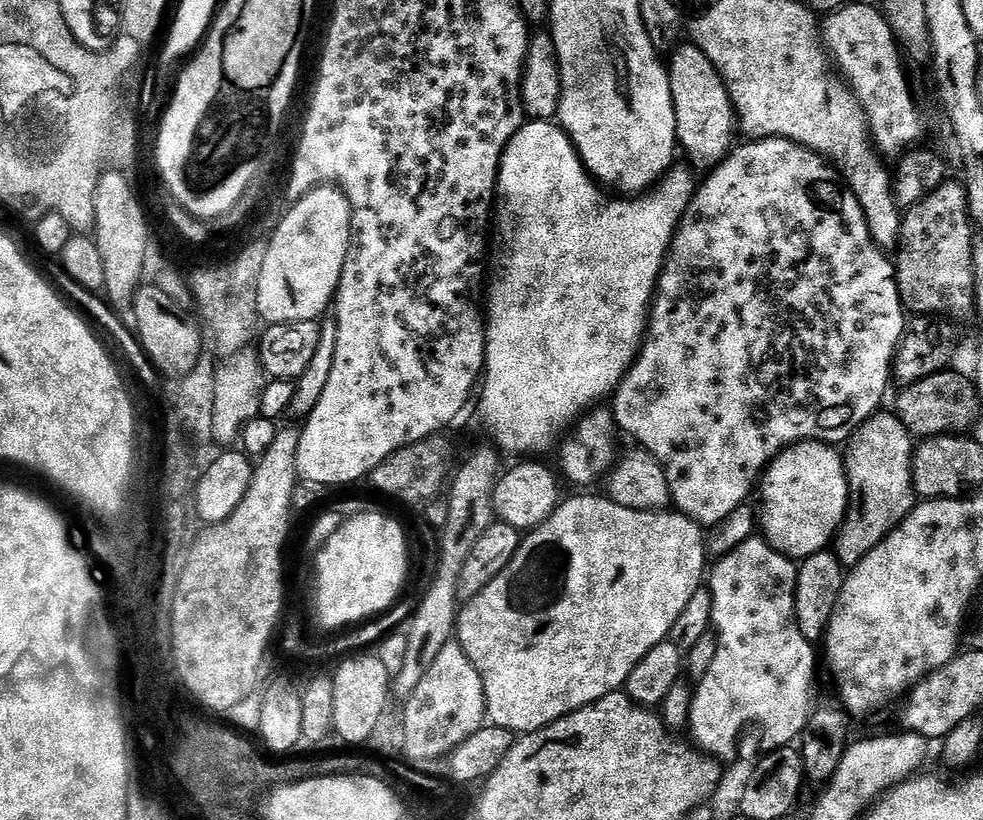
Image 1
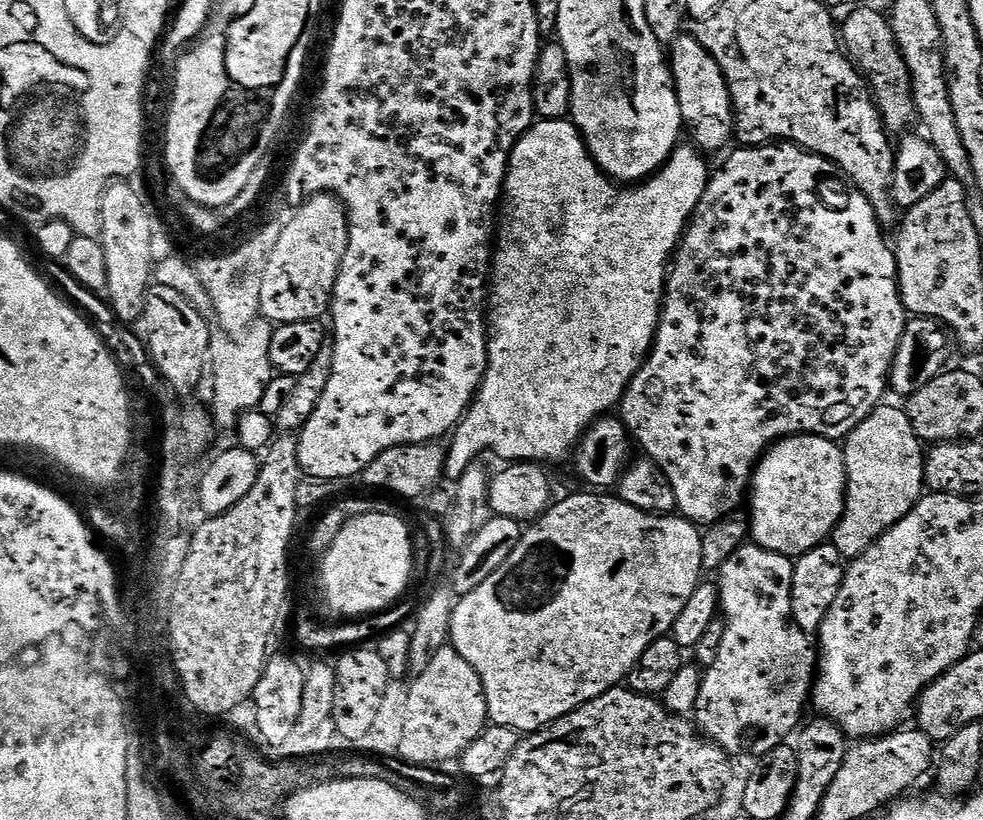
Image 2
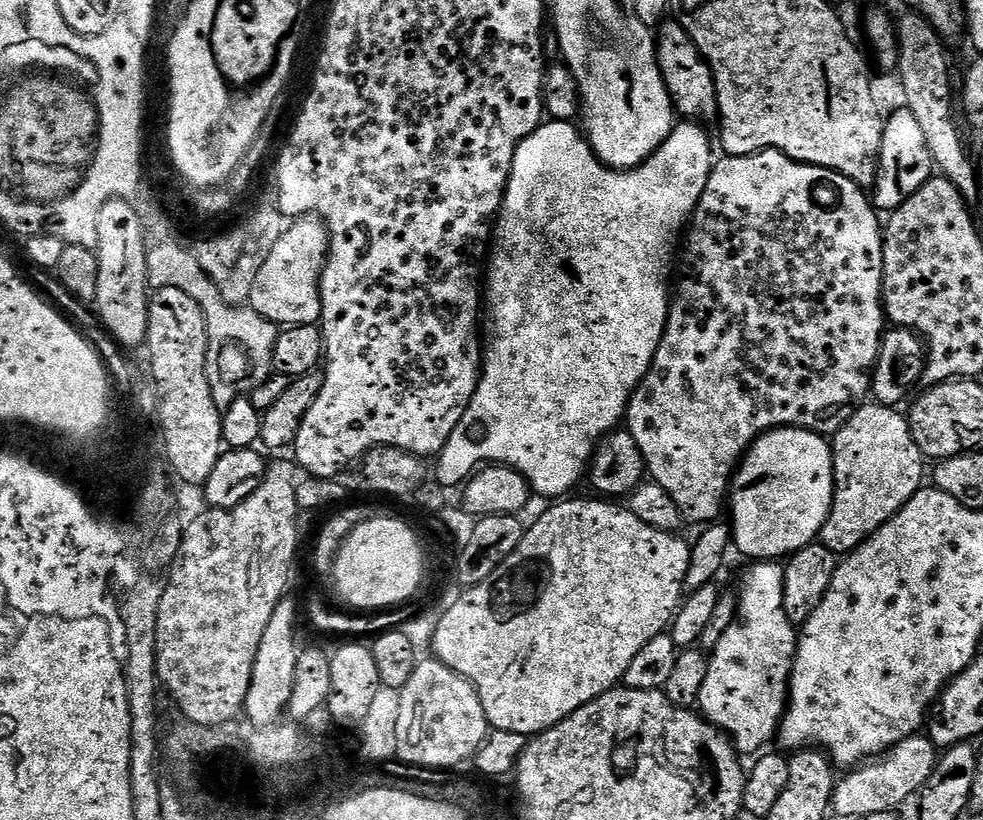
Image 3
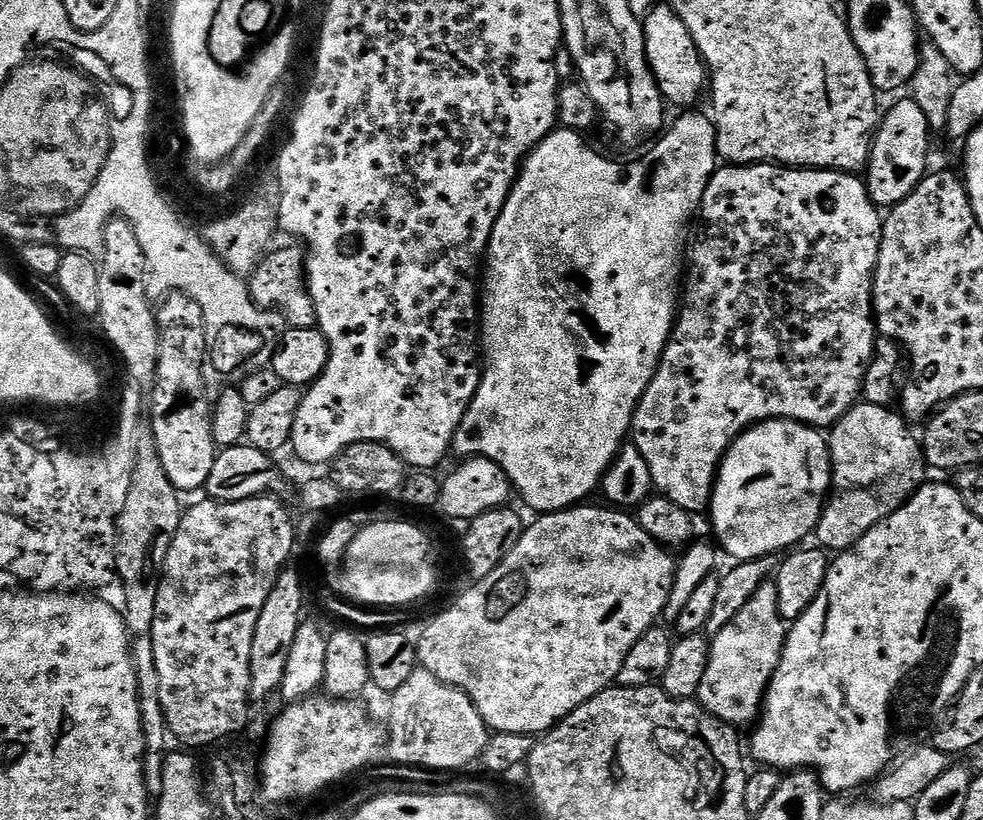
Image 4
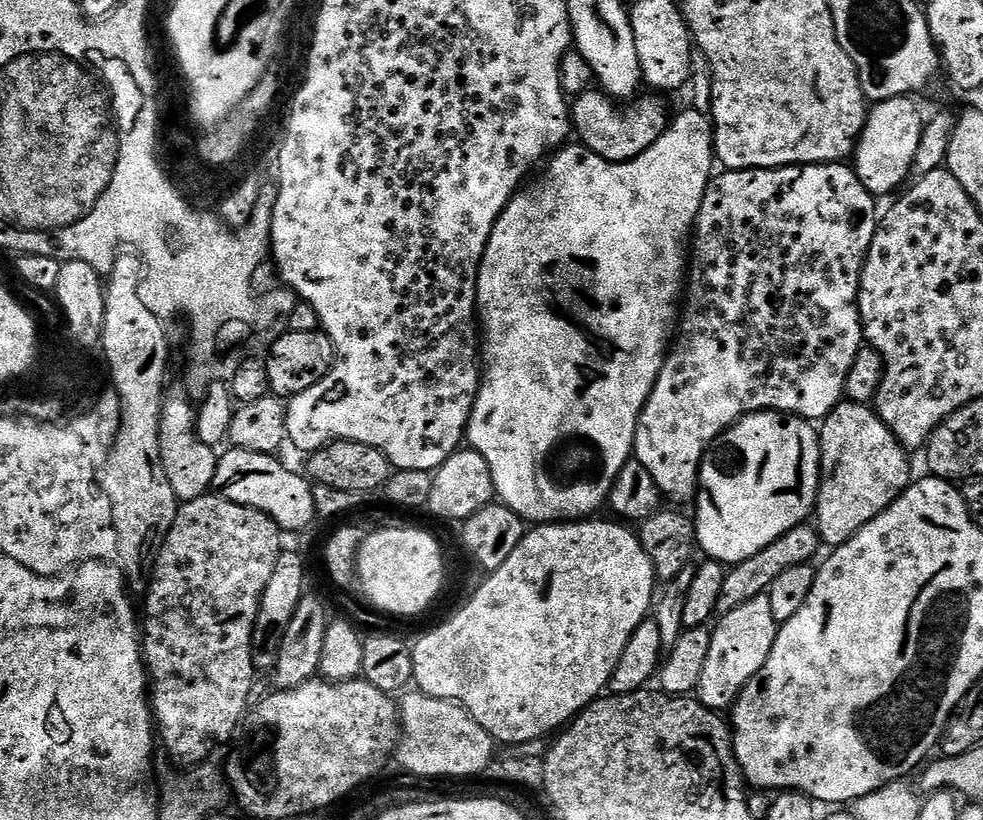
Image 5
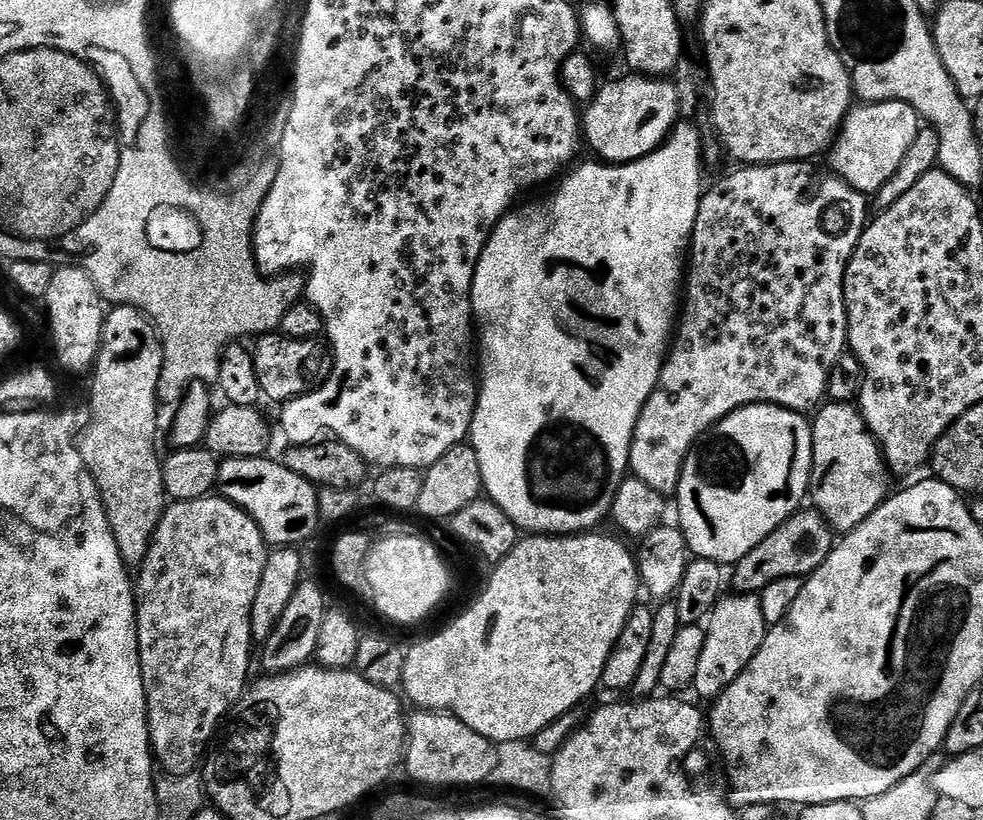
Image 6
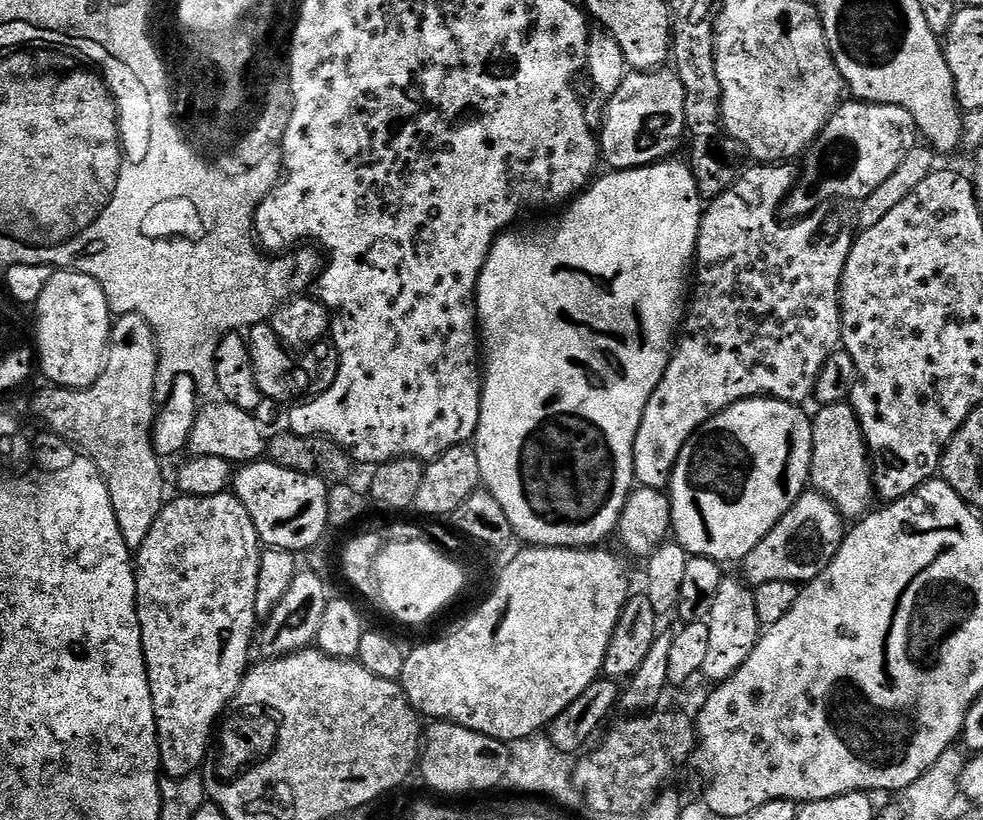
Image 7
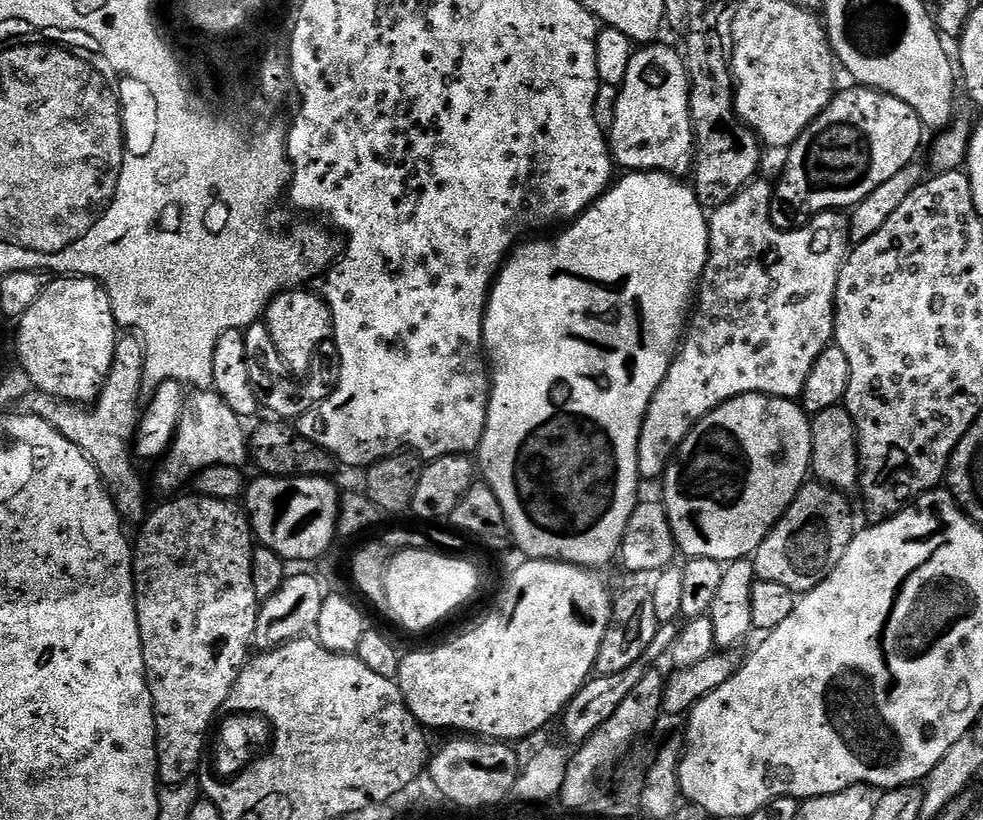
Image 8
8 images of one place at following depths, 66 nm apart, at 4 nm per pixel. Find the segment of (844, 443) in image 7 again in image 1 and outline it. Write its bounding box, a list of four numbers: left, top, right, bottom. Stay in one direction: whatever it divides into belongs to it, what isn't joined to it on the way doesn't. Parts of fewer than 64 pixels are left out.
[834,410,918,570]

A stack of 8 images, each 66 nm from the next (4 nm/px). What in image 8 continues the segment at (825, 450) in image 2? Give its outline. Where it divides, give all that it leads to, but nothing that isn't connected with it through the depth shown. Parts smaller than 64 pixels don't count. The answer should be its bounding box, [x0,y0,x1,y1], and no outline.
[662,396,812,562]

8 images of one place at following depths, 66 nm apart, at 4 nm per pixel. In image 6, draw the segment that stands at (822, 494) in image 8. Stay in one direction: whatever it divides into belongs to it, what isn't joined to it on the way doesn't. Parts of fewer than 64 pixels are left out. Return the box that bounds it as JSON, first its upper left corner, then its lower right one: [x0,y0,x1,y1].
[730,510,834,594]

